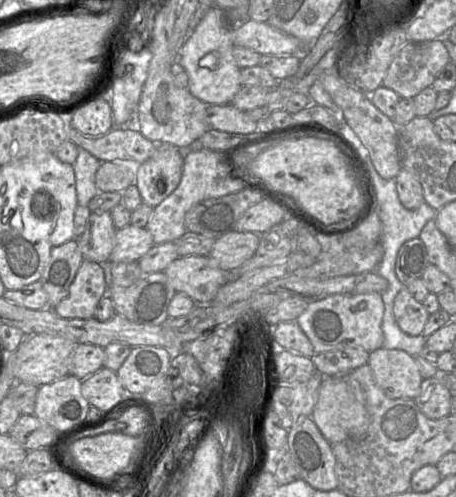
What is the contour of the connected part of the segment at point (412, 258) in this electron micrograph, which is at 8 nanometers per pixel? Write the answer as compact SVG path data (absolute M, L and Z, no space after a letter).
M420 237L406 241L399 249L395 263L395 273L406 287L412 281L422 278L429 264L427 250Z

